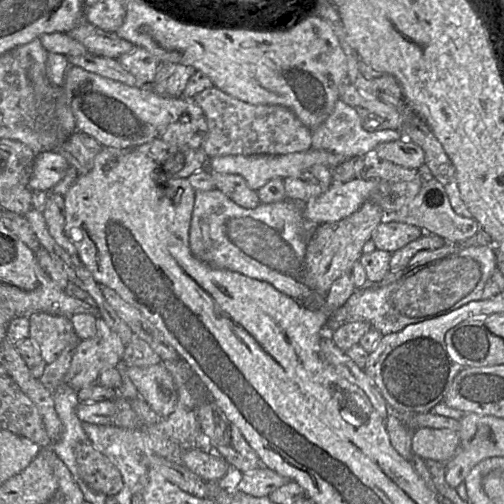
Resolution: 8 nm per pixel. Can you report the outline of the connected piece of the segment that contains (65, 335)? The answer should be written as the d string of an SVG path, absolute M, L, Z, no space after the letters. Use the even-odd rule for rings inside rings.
M33 313L28 316L28 319L27 339L38 347L47 364L56 360L68 346L78 343L70 317Z

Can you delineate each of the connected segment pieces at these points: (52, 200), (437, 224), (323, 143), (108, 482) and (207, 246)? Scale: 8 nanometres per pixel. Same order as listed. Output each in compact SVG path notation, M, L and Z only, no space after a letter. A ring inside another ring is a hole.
M49 192L49 196L47 198L46 206L43 213L48 231L55 242L72 257L76 257L73 244L66 236L64 231L64 196L65 195Z
M436 179L426 180L416 197L406 206L395 212L383 213L383 221L395 221L417 226L424 231L424 234L442 237L446 244L460 244L481 229L474 218L465 218L454 212L444 186Z
M339 99L327 119L312 131L312 149L325 150L335 156L348 159L354 156L372 155L379 144L401 138L401 132L397 130L386 129L372 132L365 130L356 110Z
M90 441L76 446L75 458L80 476L95 492L115 496L123 489L119 470L106 456L93 448Z
M212 189L196 192L189 243L202 262L267 282L306 307L319 309L325 293L310 289L305 282L306 244L315 227L304 219L302 203L284 200L247 209Z

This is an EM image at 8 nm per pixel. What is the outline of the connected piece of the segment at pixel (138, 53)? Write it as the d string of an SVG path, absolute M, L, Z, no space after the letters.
M135 47L118 58L119 63L130 72L141 86L154 83L160 61L144 48Z

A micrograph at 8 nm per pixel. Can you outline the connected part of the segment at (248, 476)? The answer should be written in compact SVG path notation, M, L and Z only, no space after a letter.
M260 465L258 468L245 473L236 486L236 490L255 497L270 495L277 488L290 482L286 477Z

